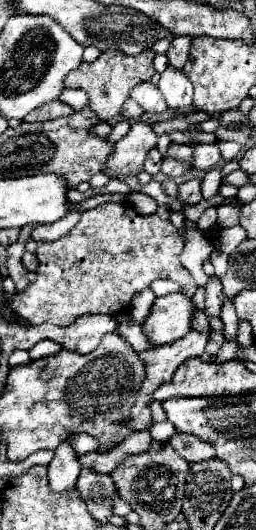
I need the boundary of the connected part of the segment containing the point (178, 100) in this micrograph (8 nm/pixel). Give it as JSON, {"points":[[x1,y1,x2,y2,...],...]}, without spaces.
{"points":[[168,67,162,73,158,87,170,109,184,109,192,103,192,83,188,81,188,75,180,69]]}

